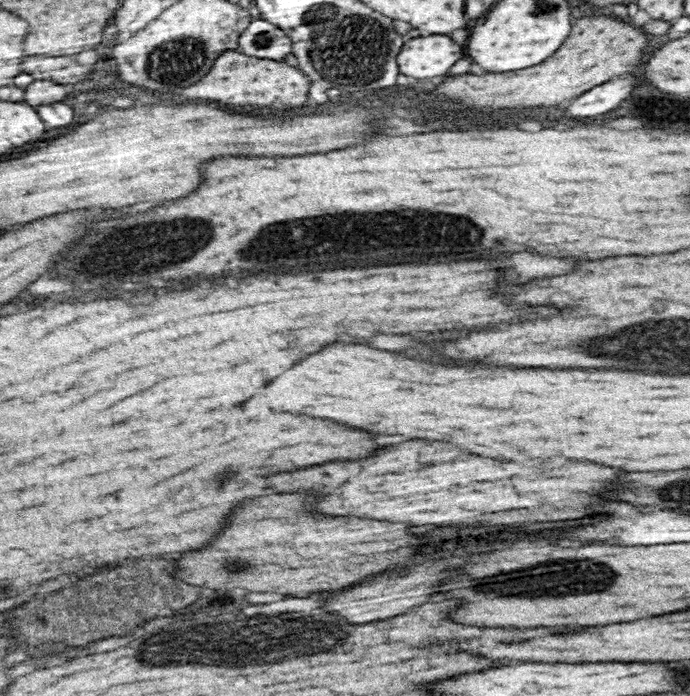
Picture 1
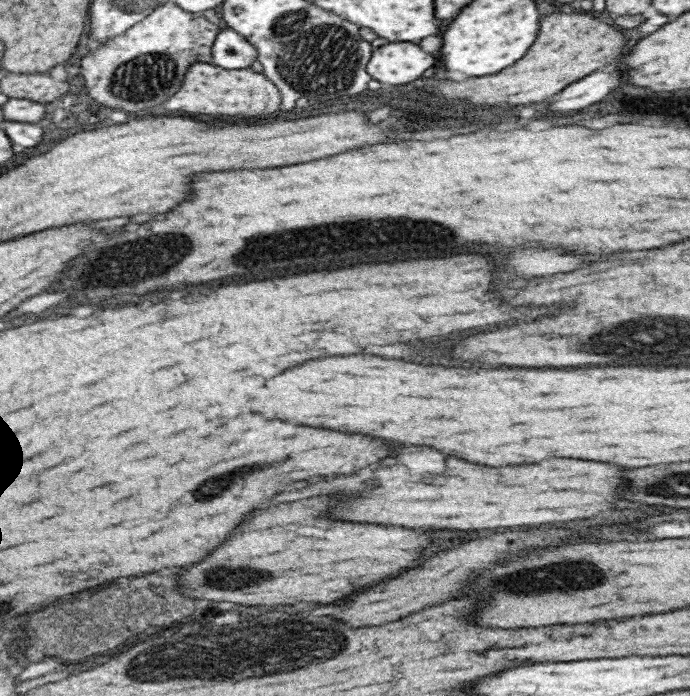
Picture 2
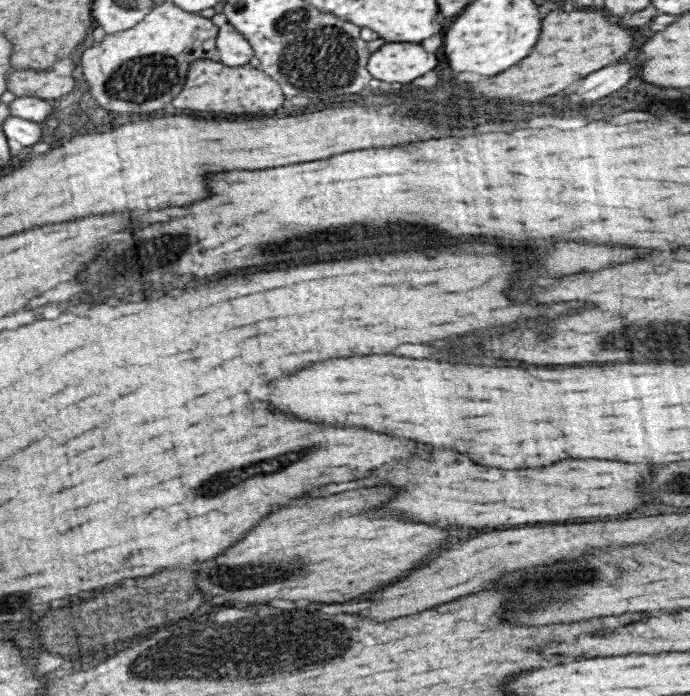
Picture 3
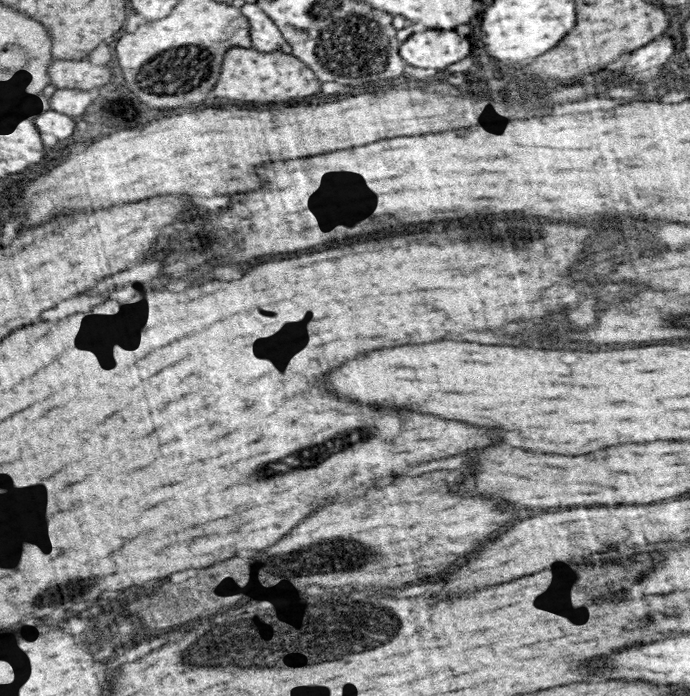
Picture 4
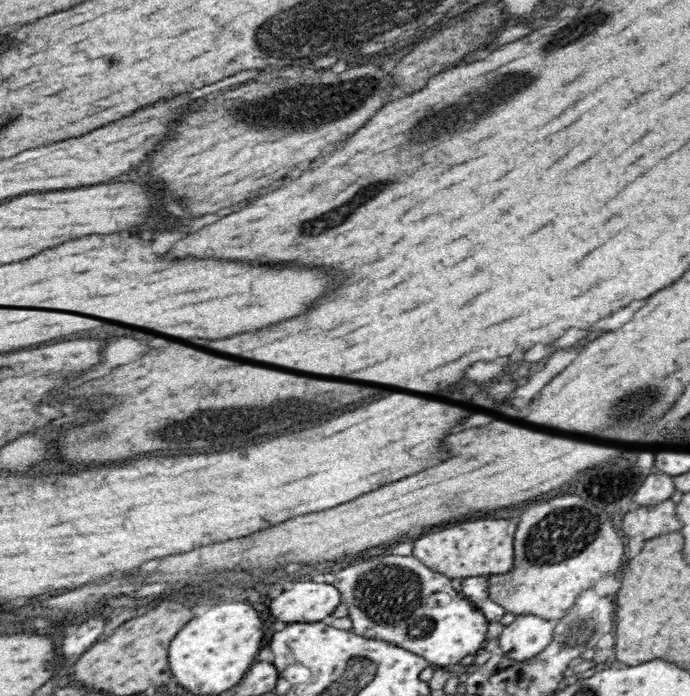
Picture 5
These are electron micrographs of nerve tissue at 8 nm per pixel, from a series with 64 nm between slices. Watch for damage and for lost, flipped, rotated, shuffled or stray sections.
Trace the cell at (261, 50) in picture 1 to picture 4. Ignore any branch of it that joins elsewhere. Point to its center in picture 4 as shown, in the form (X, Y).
(265, 36)

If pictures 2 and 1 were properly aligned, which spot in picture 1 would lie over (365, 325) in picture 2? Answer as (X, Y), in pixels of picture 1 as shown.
(386, 317)

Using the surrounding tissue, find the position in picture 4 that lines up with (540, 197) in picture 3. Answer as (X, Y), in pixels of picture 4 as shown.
(576, 181)

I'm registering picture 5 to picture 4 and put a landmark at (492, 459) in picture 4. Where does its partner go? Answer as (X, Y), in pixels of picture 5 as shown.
(186, 220)

